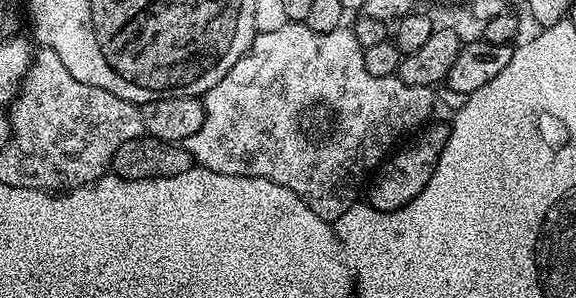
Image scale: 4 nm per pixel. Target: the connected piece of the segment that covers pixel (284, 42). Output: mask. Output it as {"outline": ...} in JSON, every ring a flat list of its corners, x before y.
{"outline":[[290,23,279,27,279,31,258,33,253,38,249,50,237,60,235,67,231,67,231,71,227,71,227,75,223,75,223,79,219,79,219,83,215,83,215,87,211,87,204,93,205,118,203,125,199,131,183,142,185,149,193,156,194,162,200,168,210,169,219,175,271,179,271,183,279,183,283,187,295,191,295,195,299,195,313,208,315,215,319,215,330,223,337,222,339,215,343,215,343,211,347,211,347,207,351,207,358,200,357,192,360,189,362,192,367,175,372,174,377,166,393,152,398,142,416,134,432,118,429,116,433,113,433,107,435,108,435,93,432,88,408,86,407,83,401,82,396,75,391,77,370,75,367,67,363,67,364,54,365,51,361,48,359,39,355,39,353,30,349,27,342,27,330,33,320,33,311,31,311,27,307,27,304,23]]}

